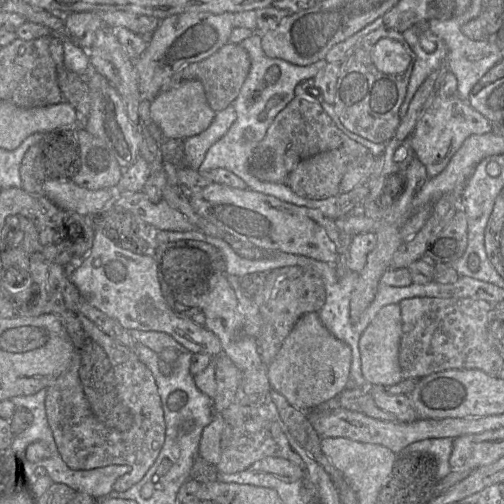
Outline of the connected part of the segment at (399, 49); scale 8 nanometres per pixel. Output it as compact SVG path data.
M381 38L374 45L371 58L375 67L385 74L401 74L410 63L403 44L391 38Z

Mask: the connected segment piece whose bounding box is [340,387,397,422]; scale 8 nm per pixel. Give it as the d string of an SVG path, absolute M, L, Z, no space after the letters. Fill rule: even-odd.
M370 387L347 388L340 395L341 406L380 421L397 422L395 416L377 407Z

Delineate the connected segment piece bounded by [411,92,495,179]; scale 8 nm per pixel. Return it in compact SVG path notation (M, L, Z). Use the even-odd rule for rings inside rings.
M433 92L423 105L415 130L411 136L411 147L415 157L425 166L428 178L440 174L448 165L464 141L471 135L486 134L494 124L476 111L466 100L457 95L437 96Z

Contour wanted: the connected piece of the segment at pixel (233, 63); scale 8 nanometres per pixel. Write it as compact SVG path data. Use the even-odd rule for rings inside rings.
M228 42L208 58L191 63L176 72L162 85L161 91L170 90L188 80L199 80L203 84L209 106L215 112L219 112L237 98L248 76L250 66L251 61L247 51L239 43Z

